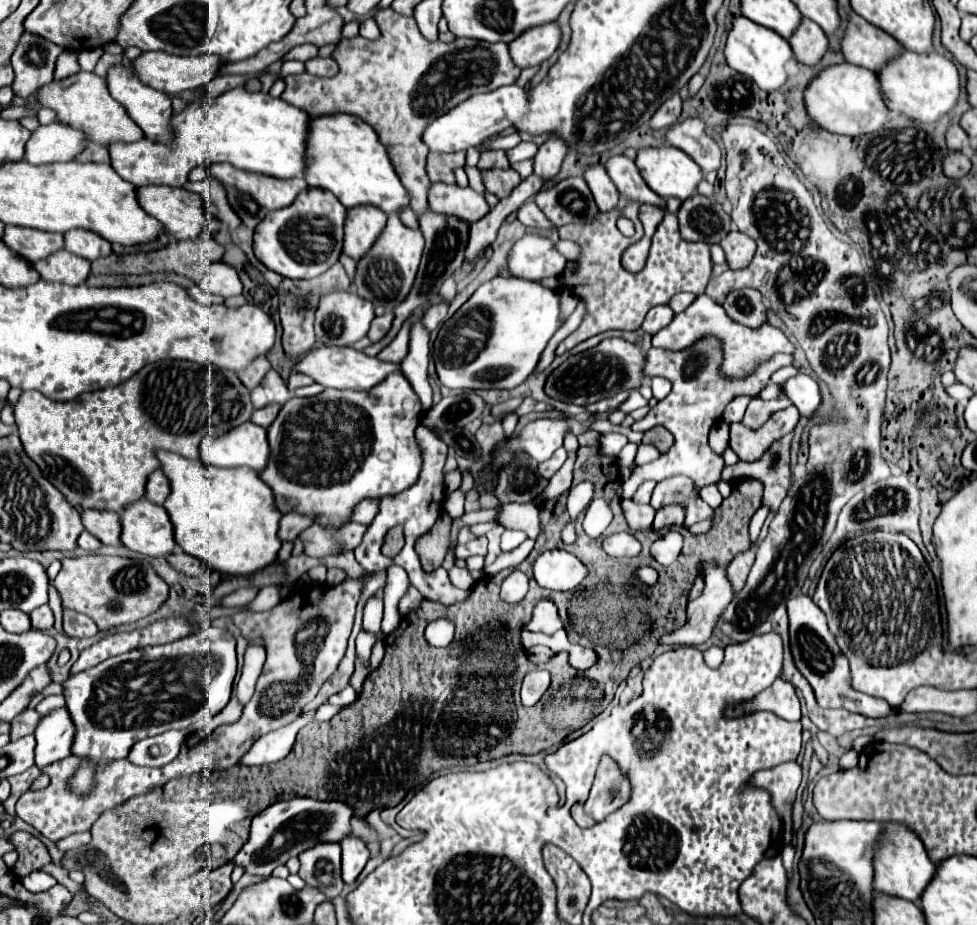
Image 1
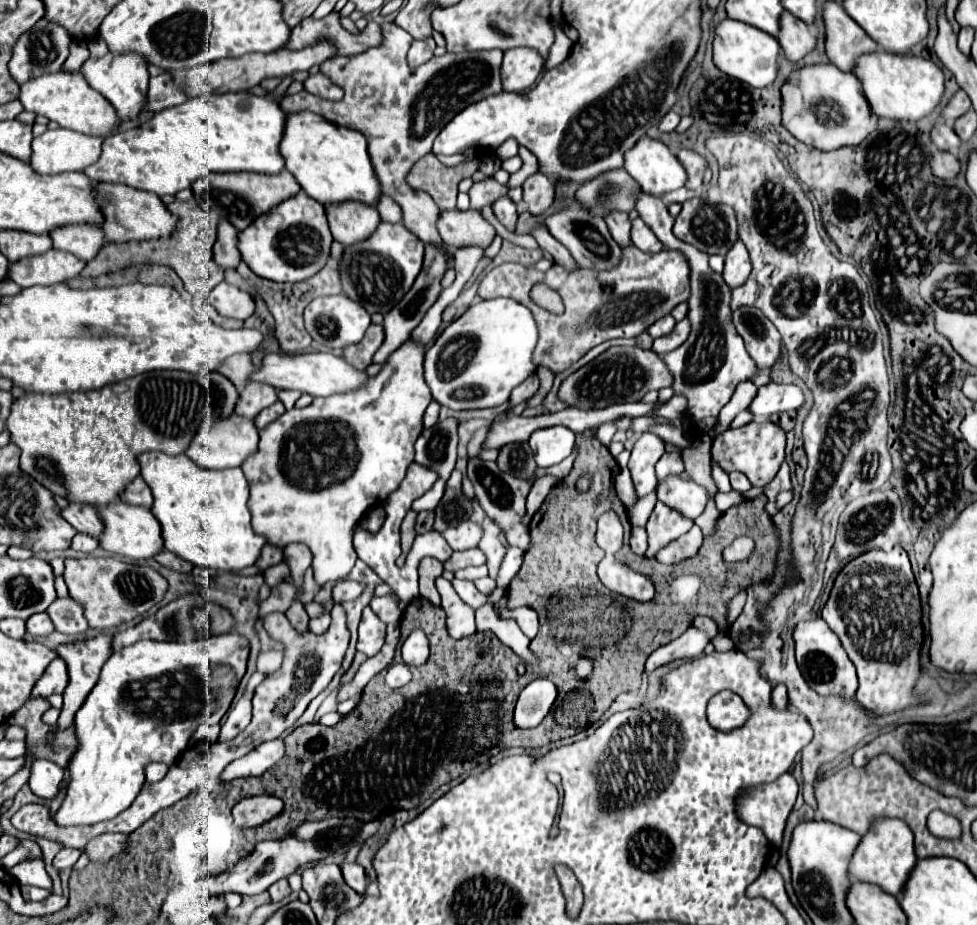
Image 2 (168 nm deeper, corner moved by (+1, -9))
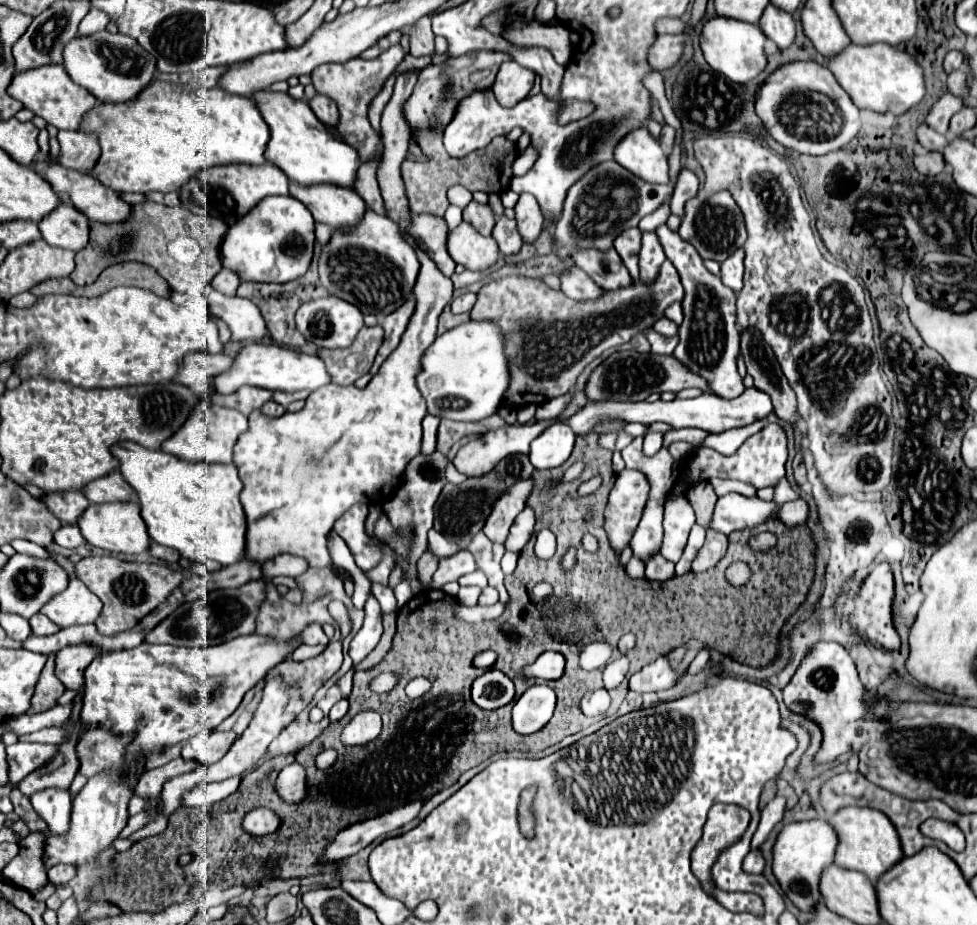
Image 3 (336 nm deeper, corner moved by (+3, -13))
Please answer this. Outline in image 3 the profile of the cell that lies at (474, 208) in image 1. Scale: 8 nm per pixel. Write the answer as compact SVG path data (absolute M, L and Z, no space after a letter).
M461 222L449 232L447 250L451 258L467 270L483 270L497 262L499 246L489 236L481 236L469 222Z

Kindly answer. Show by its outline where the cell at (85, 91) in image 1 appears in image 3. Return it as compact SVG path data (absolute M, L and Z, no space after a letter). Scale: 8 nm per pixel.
M43 66L37 70L27 70L25 74L15 74L13 84L9 86L9 96L19 100L25 108L41 116L47 124L53 124L59 130L79 130L85 114L89 114L99 100L87 92L85 88L77 86L63 66Z

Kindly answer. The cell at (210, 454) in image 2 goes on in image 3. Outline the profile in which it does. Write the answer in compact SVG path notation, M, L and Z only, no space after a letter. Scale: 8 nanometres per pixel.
M199 402L197 410L193 410L193 418L173 434L167 442L163 442L161 450L173 454L187 462L207 462L207 464L231 464L233 462L233 446L237 438L247 432L247 418L237 410L229 410L211 402Z

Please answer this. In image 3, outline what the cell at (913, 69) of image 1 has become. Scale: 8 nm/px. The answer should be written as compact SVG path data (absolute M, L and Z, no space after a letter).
M853 44L849 46L849 50L845 50L845 54L833 58L833 62L829 62L829 68L833 70L843 90L853 98L853 102L859 108L869 108L875 112L891 112L895 116L901 116L911 108L915 108L925 96L925 78L921 64L915 60L915 56L901 52L893 46Z

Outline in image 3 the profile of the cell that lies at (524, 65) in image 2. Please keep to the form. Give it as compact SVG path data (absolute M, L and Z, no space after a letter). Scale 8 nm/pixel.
M513 60L503 62L493 84L493 94L501 106L511 108L529 94L529 90L533 88L533 80L535 80L533 70L523 68Z

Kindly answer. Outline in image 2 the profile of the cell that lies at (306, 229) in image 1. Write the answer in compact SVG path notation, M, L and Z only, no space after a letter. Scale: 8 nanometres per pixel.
M305 192L295 194L295 198L281 202L279 206L275 206L275 210L271 210L271 214L263 214L263 218L257 218L255 222L251 222L251 226L247 226L247 230L239 232L239 252L243 262L257 274L263 276L267 280L275 280L275 282L301 282L305 278L311 278L313 274L317 274L327 258L329 258L329 248L331 248L331 230L327 224L327 216L325 216L325 208L309 198Z

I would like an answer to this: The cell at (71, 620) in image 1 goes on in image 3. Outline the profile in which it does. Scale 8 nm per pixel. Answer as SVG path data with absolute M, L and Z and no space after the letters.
M71 578L69 586L51 598L41 612L55 622L59 628L69 628L77 624L91 624L101 612L101 600L83 586L77 578Z

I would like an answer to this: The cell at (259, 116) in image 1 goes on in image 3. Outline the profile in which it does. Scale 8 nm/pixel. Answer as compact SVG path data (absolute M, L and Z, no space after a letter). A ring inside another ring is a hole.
M151 82L145 92L141 92L133 102L127 104L99 104L89 116L81 130L95 132L99 136L101 156L91 176L103 182L105 186L117 192L179 192L185 182L195 178L203 168L209 166L225 166L225 164L267 164L265 148L269 142L269 126L263 120L257 104L253 98L241 98L227 94L221 88L209 90L187 90L193 94L179 94L185 92L179 84L169 82ZM105 112L113 112L105 120Z

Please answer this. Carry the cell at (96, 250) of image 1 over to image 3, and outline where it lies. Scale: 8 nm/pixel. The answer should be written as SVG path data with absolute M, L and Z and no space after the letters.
M69 204L59 206L53 214L49 214L49 218L39 222L39 230L47 244L75 252L89 244L89 226L91 220Z

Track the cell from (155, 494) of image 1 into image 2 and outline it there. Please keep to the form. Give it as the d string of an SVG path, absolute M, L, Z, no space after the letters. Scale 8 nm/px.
M137 476L133 482L127 484L125 492L121 494L121 500L127 502L127 504L137 504L137 506L151 508L151 504L153 504L153 494L151 494L151 488L143 482L143 478Z

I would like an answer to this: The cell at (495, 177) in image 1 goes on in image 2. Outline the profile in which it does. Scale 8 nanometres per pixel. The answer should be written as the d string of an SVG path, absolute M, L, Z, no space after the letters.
M507 196L499 198L499 200L493 204L493 212L495 212L497 220L499 220L509 232L515 230L515 224L517 224L519 214L517 214L517 210L515 210L515 204L513 204Z

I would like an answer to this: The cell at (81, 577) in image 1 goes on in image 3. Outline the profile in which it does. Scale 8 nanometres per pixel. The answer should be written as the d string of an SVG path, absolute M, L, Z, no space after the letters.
M113 556L81 558L79 562L75 562L75 576L103 602L103 610L95 620L95 626L101 634L115 634L133 628L135 622L143 618L143 614L149 614L153 608L165 602L165 598L185 578L185 574L175 572L167 566L121 562L119 558Z

